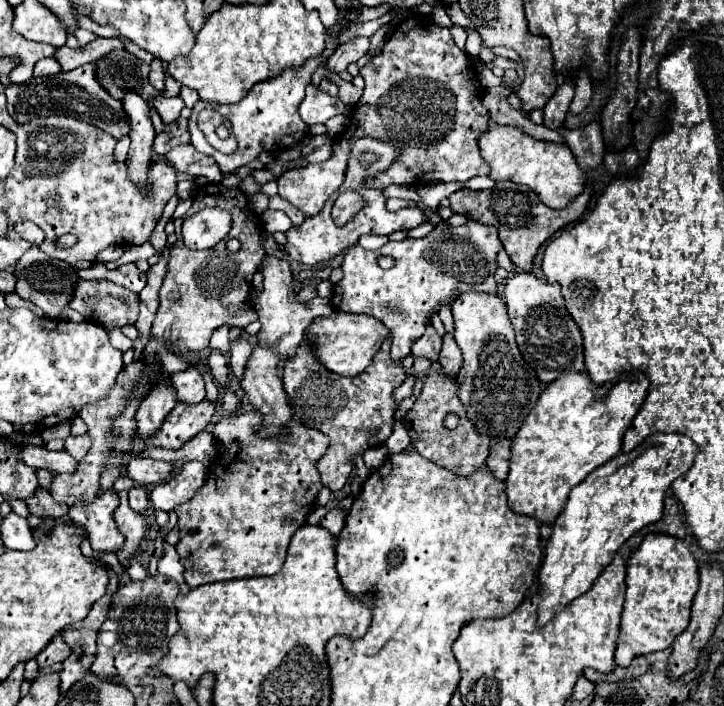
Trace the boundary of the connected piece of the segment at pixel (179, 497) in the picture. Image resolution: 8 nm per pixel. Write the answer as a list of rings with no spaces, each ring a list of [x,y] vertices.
[[[184,462],[182,468],[172,478],[168,478],[164,484],[158,484],[150,492],[152,506],[156,510],[170,512],[178,504],[188,502],[196,494],[196,490],[204,484],[204,478],[206,478],[204,464]]]

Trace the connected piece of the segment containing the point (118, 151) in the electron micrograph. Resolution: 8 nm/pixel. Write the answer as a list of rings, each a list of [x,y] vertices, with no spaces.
[[[125,136],[117,141],[114,149],[114,158],[118,162],[125,162],[127,160],[130,146],[130,138]]]

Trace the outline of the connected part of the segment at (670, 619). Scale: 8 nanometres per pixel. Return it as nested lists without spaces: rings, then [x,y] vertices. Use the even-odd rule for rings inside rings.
[[[648,534],[640,548],[626,562],[626,602],[620,622],[620,638],[614,652],[618,666],[628,666],[634,656],[666,650],[674,644],[676,636],[682,634],[690,620],[690,606],[698,592],[698,562],[692,558],[690,548],[674,536],[668,534]]]

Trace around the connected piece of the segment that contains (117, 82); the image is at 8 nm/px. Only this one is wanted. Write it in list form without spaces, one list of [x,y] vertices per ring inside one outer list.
[[[114,50],[94,64],[98,68],[100,84],[110,92],[110,96],[116,96],[118,100],[122,100],[124,92],[128,90],[138,92],[144,100],[160,94],[148,84],[150,66],[126,50]]]

